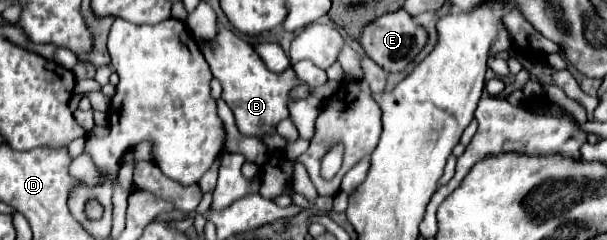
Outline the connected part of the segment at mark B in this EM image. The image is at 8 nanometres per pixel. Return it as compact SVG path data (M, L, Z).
M217 23L215 39L201 39L203 55L211 67L213 77L217 77L223 85L223 101L231 107L237 127L243 135L261 137L265 133L275 133L275 125L281 119L287 119L289 109L289 93L297 85L295 77L281 77L265 67L263 59L253 51L253 45L239 39L233 31L225 29Z

